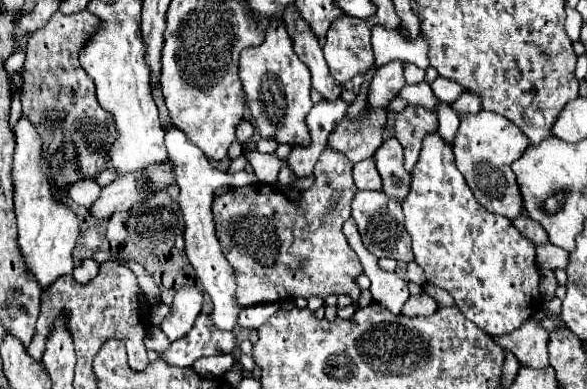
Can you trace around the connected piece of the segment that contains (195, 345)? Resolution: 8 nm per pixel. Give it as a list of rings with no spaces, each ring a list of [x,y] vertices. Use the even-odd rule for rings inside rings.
[[[199,314],[195,326],[177,342],[171,342],[169,350],[161,358],[173,366],[191,366],[197,358],[231,354],[237,346],[235,332],[219,330],[209,314]]]

